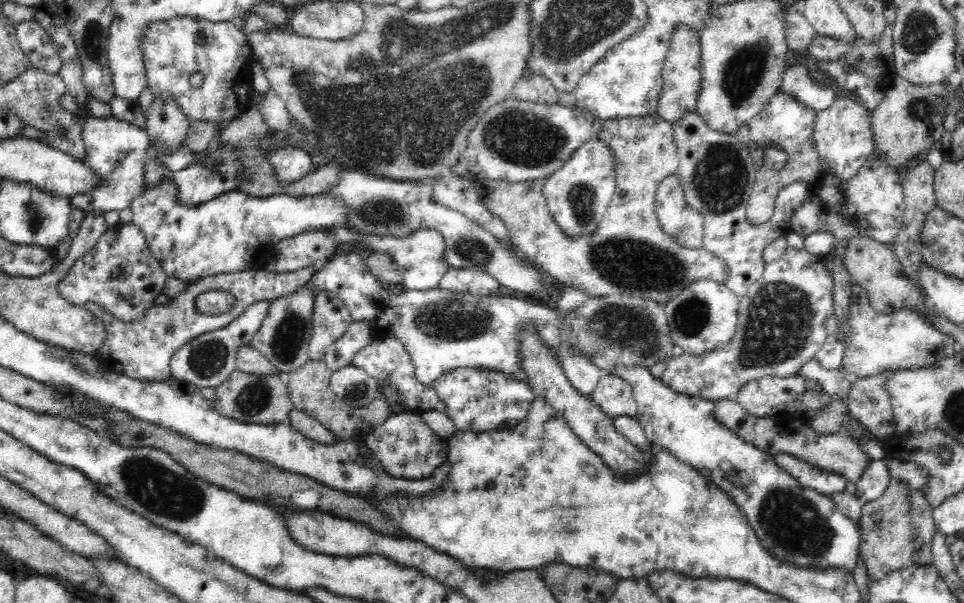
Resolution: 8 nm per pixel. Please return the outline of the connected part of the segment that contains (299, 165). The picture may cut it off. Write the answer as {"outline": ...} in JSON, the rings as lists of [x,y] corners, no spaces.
{"outline":[[[291,144],[278,150],[268,146],[267,159],[280,183],[294,183],[313,172],[308,151]]]}

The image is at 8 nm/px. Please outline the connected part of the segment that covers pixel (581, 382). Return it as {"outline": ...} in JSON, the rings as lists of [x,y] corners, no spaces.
{"outline":[[[566,343],[561,344],[561,355],[561,366],[572,388],[581,396],[593,399],[594,390],[603,375],[601,370],[594,367],[594,363],[590,363],[588,357],[570,351]]]}

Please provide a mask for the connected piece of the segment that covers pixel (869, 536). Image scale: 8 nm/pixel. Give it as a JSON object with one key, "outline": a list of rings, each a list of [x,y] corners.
{"outline":[[[891,478],[886,490],[874,502],[862,505],[861,518],[858,530],[861,536],[859,540],[859,557],[864,561],[868,580],[875,579],[890,572],[915,564],[915,556],[919,555],[919,546],[913,542],[911,488],[908,482],[902,478]]]}

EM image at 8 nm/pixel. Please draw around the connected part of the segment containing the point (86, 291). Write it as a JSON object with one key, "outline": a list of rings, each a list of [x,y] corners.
{"outline":[[[128,221],[108,228],[84,256],[74,260],[58,280],[58,293],[74,306],[93,302],[122,322],[136,320],[162,294],[167,274],[152,256],[139,226]]]}

